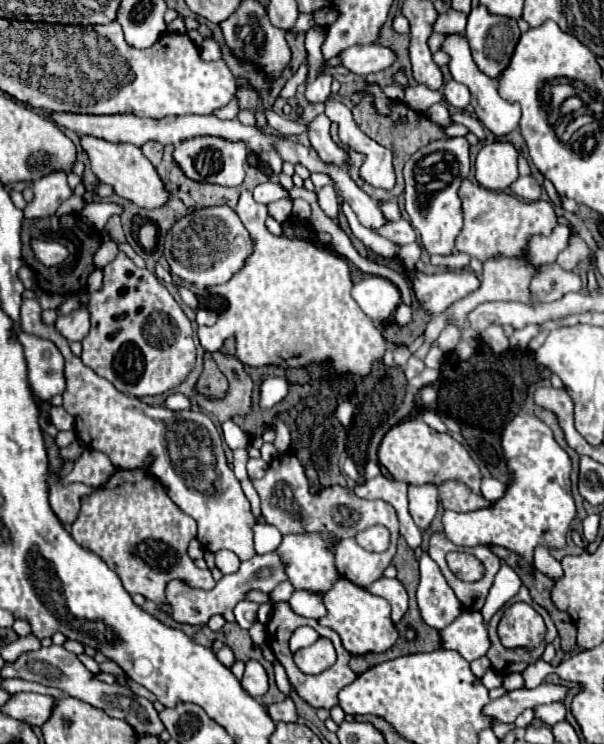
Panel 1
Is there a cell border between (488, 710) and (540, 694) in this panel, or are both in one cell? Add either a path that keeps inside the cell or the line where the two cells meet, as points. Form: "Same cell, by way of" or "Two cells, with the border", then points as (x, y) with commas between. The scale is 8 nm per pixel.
Same cell, by way of (504, 706)

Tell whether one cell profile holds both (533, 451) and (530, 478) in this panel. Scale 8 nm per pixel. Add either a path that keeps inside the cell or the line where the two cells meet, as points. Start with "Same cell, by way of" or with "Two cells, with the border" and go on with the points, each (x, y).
Same cell, by way of (541, 464)

